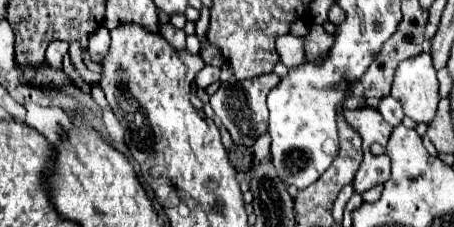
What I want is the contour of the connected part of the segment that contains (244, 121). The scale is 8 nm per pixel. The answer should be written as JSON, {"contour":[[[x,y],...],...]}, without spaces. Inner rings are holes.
{"contour":[[[275,73],[261,75],[257,79],[231,79],[219,85],[219,91],[211,97],[211,107],[219,119],[219,123],[229,131],[235,145],[251,147],[265,131],[269,123],[269,111],[267,111],[267,93],[279,83],[281,79]]]}

